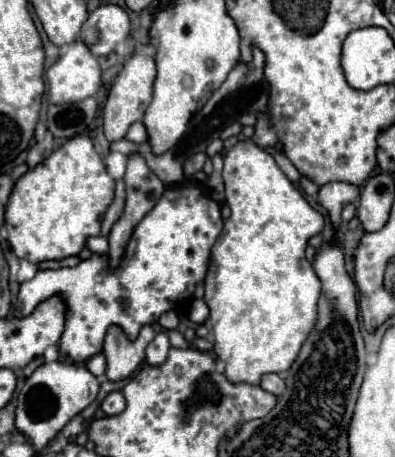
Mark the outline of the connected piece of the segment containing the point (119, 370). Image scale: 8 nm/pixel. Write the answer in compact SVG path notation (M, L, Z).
M152 324L144 326L136 340L130 340L120 326L110 326L104 340L104 356L106 356L106 378L122 380L128 378L142 362L144 350L148 342L156 336L156 328Z

